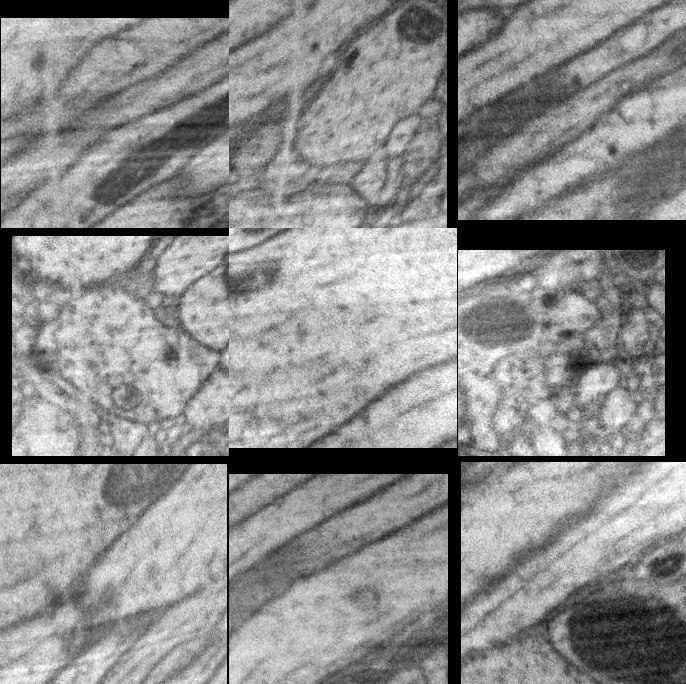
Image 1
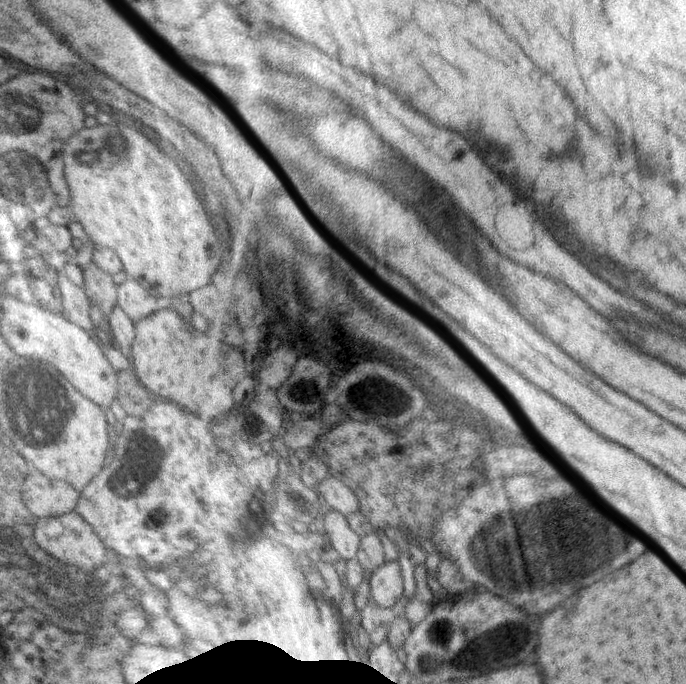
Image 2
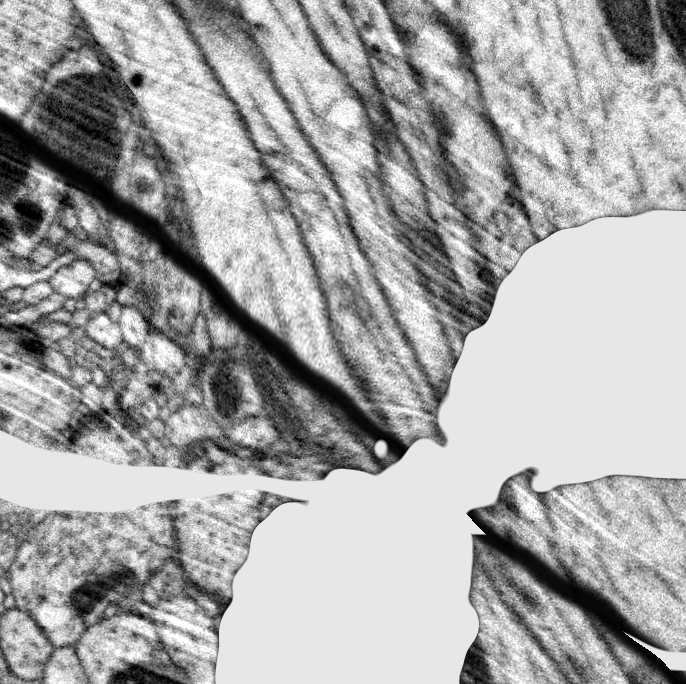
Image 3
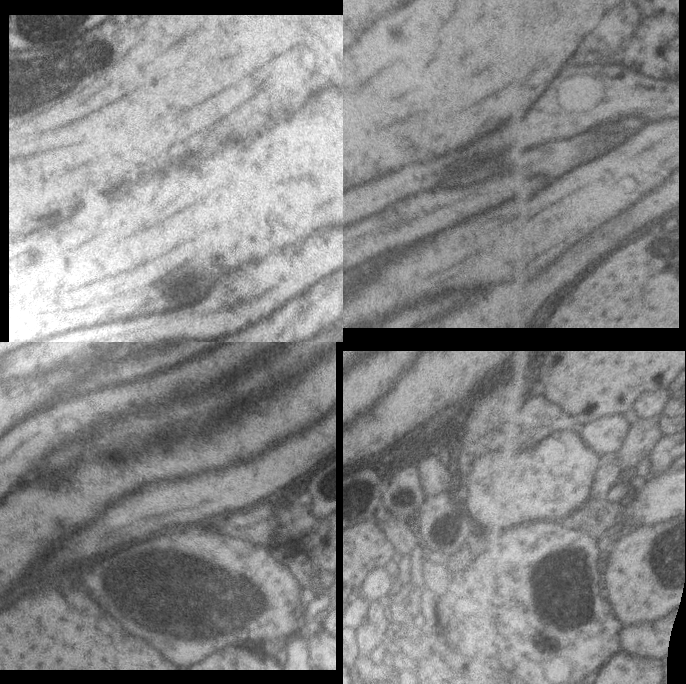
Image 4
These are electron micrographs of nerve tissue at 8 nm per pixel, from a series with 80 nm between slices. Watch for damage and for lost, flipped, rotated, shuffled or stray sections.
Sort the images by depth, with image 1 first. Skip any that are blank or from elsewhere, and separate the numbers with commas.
1, 3, 2, 4

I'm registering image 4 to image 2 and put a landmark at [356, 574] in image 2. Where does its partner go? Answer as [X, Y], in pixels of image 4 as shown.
[358, 664]

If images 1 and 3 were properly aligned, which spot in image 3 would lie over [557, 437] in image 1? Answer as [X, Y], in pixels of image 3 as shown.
[86, 280]

